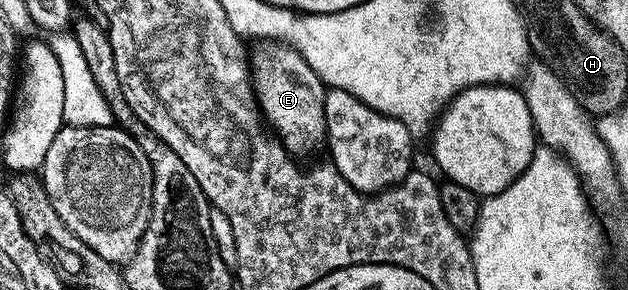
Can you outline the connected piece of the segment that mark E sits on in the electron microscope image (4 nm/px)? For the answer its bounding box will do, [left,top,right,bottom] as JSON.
[250,39,326,155]

